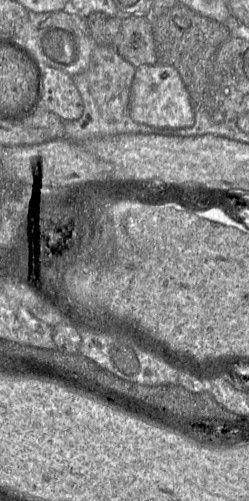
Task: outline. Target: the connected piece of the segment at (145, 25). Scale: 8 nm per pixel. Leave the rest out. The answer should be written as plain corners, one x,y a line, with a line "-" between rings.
122,16
122,24
113,47
135,68
158,64
150,17

